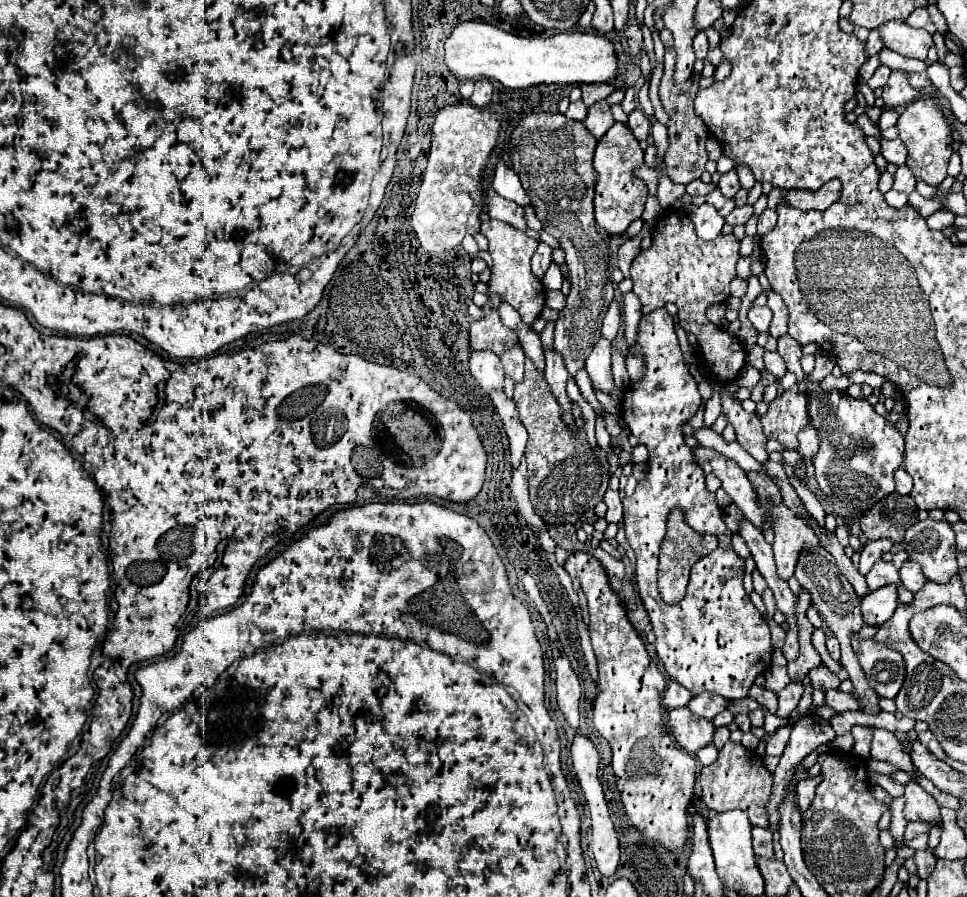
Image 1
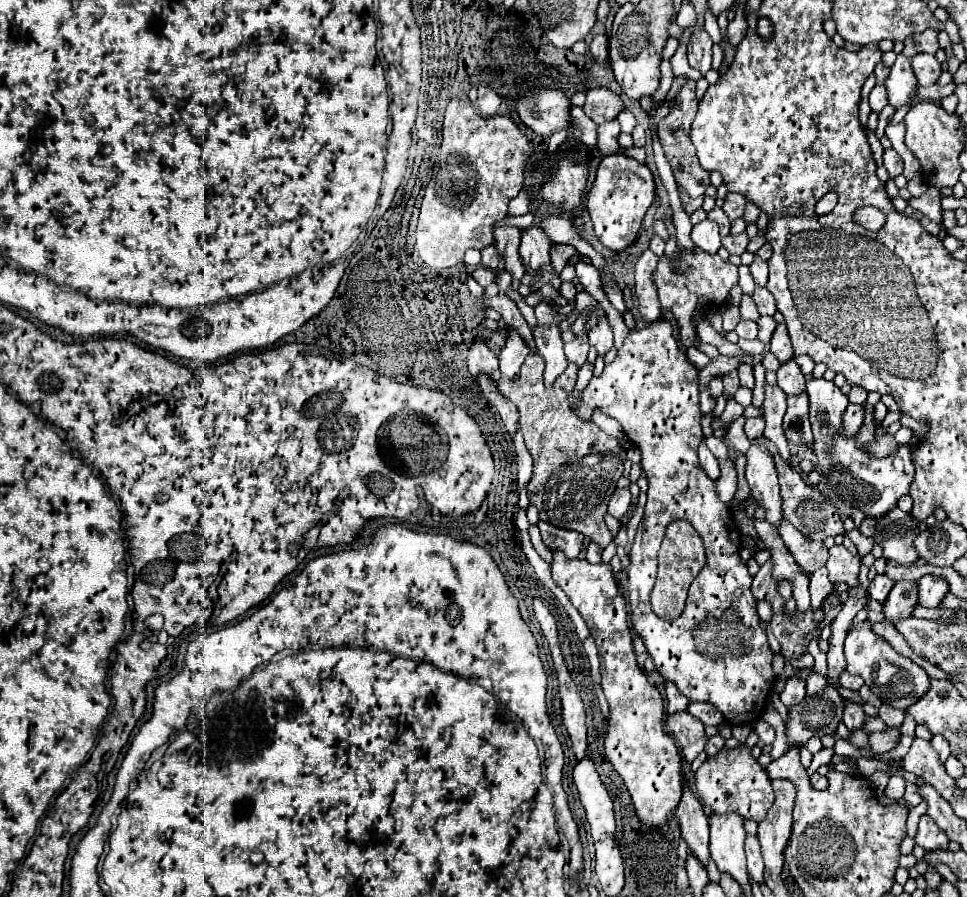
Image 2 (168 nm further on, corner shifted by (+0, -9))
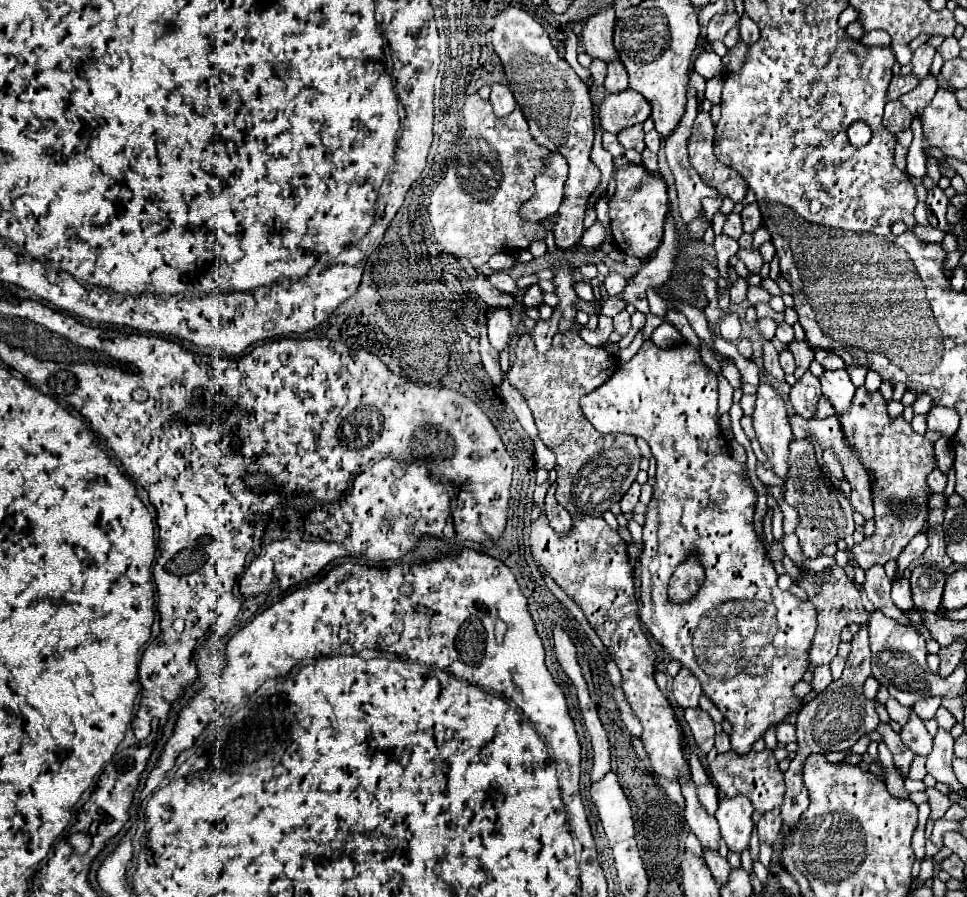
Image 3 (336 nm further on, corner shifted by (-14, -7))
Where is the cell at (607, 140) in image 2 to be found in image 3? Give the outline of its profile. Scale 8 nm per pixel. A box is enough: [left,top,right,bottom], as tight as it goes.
[618,126,646,152]

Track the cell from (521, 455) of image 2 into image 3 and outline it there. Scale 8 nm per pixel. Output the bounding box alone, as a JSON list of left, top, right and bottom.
[498,376,538,438]

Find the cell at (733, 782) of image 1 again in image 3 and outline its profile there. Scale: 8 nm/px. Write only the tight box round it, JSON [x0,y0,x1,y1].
[710,748,784,812]

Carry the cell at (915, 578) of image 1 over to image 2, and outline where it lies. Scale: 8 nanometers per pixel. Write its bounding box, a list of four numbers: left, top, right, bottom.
[918,574,948,608]

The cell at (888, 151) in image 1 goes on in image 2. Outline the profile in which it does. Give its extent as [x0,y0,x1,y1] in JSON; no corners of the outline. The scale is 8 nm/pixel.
[884,148,904,178]

